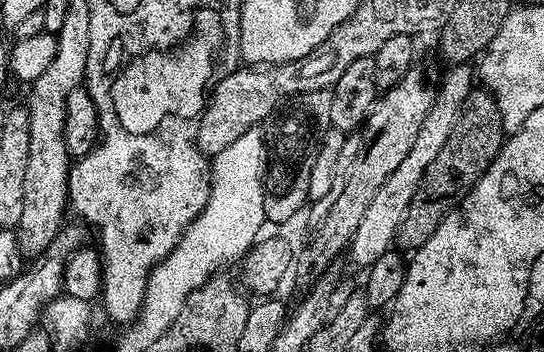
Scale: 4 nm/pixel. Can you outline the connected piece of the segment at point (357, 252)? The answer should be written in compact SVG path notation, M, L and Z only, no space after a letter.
M453 65L448 68L441 87L436 88L437 96L433 102L431 113L427 113L427 121L423 121L423 129L419 129L419 137L415 137L415 145L411 145L407 157L403 162L383 181L379 193L371 201L371 205L365 210L363 221L359 229L355 229L355 237L351 237L347 259L350 259L360 269L367 269L383 253L387 253L394 246L399 225L403 225L403 217L407 217L407 209L411 205L411 197L415 197L415 189L423 181L423 173L427 173L427 165L435 161L439 149L447 145L447 137L451 137L451 129L455 129L455 121L459 117L461 107L465 103L470 91L475 87L475 71L469 65Z

